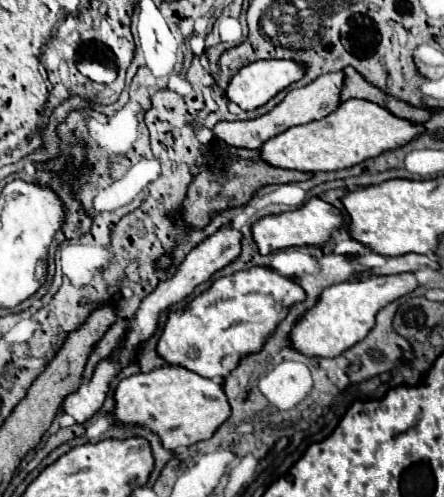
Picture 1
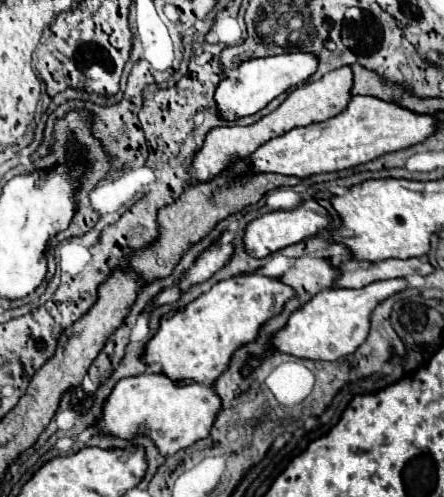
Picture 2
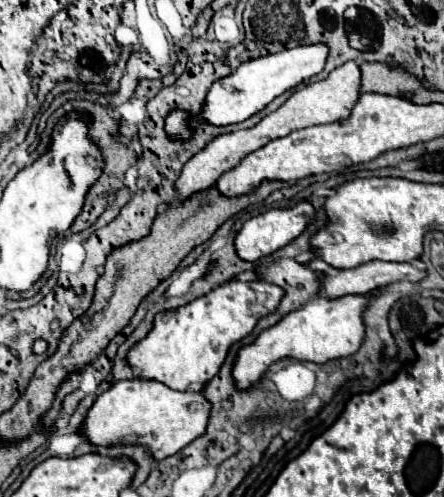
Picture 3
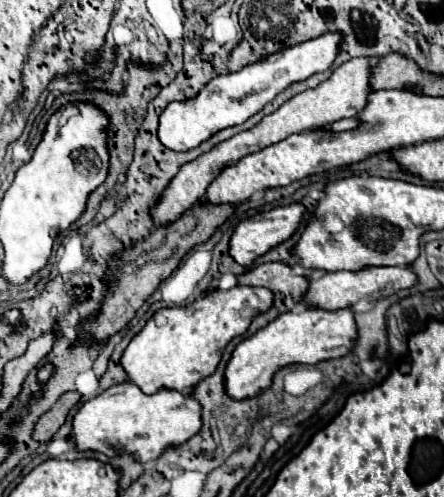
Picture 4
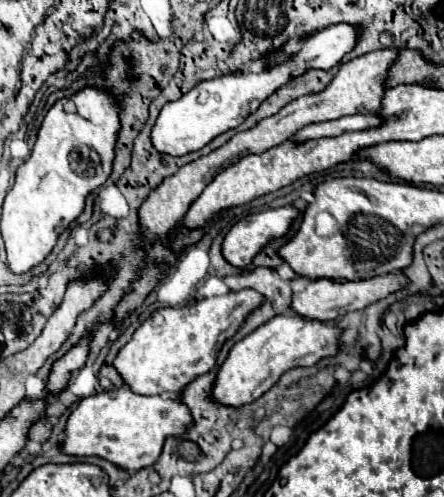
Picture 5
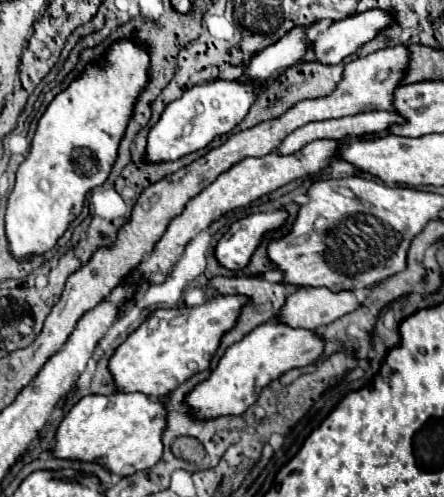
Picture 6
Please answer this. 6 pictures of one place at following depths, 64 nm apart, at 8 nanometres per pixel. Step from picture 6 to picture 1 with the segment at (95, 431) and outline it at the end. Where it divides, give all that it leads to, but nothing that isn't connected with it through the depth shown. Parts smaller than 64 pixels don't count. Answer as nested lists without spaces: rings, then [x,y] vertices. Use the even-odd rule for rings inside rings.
[[[162,366],[148,374],[134,374],[120,380],[114,402],[116,426],[152,428],[152,432],[164,440],[164,448],[172,450],[208,440],[214,430],[230,416],[230,406],[220,384],[174,366]]]

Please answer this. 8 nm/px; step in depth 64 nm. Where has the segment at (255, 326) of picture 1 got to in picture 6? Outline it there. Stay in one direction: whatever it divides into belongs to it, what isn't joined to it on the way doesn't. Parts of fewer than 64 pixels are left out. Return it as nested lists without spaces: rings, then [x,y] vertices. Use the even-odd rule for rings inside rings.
[[[218,296],[194,308],[176,306],[152,312],[148,320],[114,350],[108,362],[114,386],[120,392],[140,392],[162,398],[196,372],[206,370],[222,334],[236,324],[240,306],[244,302],[248,302],[244,296]]]

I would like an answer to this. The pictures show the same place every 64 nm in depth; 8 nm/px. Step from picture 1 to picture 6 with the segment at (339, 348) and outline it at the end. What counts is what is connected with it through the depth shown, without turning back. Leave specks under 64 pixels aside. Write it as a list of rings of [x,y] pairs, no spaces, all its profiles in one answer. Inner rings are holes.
[[[278,320],[264,322],[224,352],[208,380],[204,380],[204,384],[196,384],[196,388],[188,392],[188,400],[184,400],[184,404],[192,408],[192,416],[204,416],[204,420],[208,420],[208,416],[242,416],[270,380],[282,376],[286,370],[312,364],[322,354],[322,346],[324,342],[316,332],[290,328]]]

